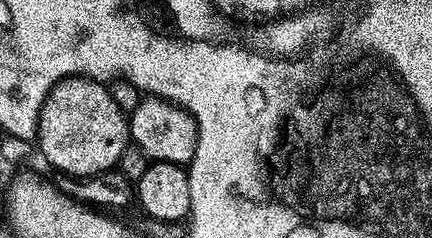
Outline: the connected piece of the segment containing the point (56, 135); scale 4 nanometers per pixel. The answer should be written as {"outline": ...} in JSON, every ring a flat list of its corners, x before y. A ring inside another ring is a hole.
{"outline":[[67,78,46,96,40,109,40,121,36,123,36,138,39,152,44,153,45,160,54,169,60,170,56,172,73,178,89,178,91,174,101,174,119,163,122,152,130,144,129,115,114,104,114,96,110,96,105,83,92,78]]}

